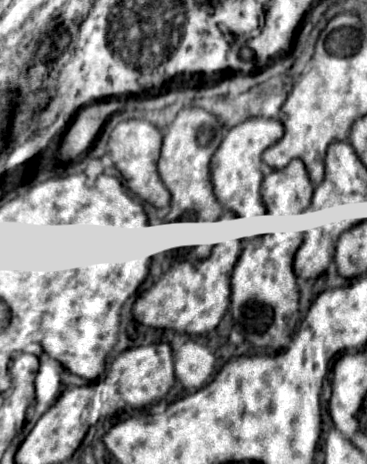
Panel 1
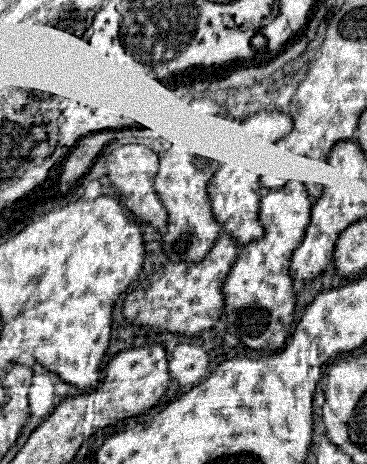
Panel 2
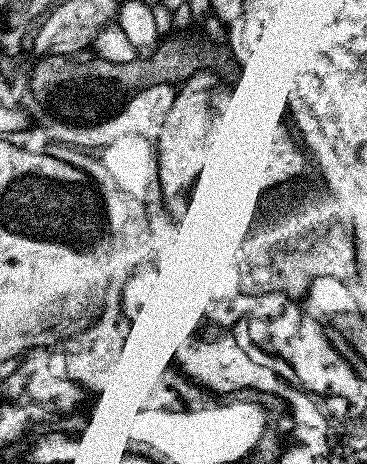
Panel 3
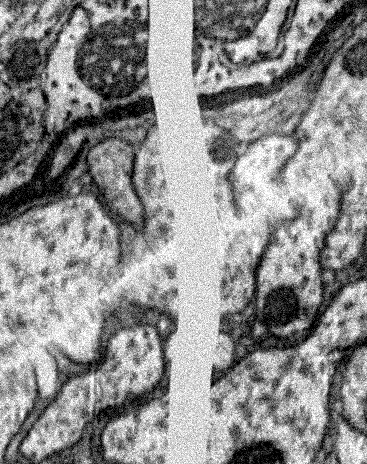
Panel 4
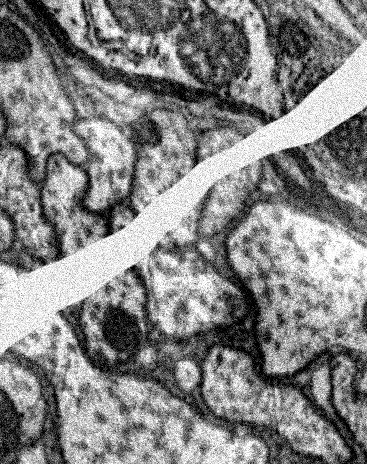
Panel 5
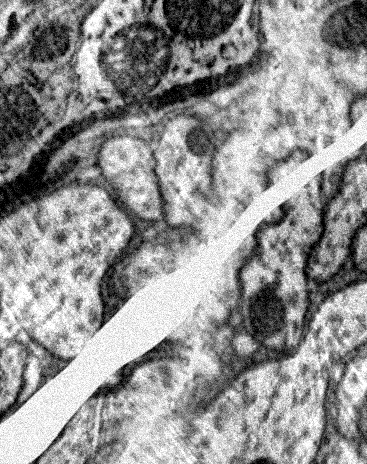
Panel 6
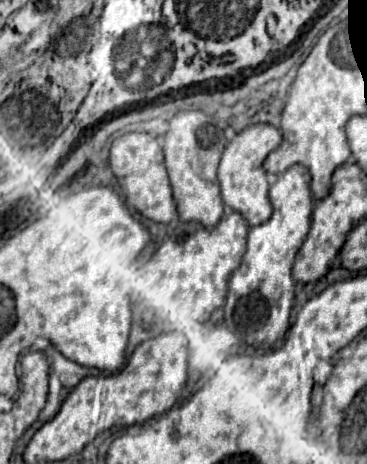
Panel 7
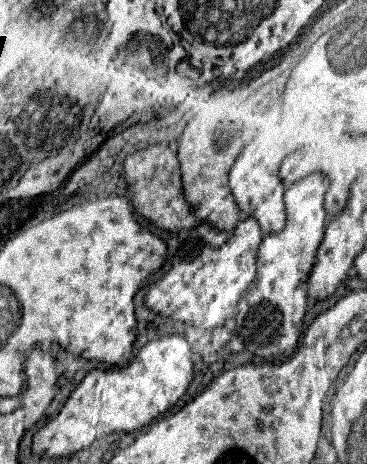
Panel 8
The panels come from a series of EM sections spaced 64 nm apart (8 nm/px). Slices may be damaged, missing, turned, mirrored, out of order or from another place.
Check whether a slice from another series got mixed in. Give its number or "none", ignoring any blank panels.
3

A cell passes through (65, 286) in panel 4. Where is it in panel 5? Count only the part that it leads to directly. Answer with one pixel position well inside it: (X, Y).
(314, 286)

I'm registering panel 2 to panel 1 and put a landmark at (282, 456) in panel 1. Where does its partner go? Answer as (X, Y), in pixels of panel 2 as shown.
(278, 453)

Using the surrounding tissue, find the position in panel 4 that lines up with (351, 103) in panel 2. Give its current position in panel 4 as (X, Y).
(357, 129)

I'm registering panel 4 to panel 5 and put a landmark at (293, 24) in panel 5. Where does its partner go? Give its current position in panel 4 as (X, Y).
(24, 45)

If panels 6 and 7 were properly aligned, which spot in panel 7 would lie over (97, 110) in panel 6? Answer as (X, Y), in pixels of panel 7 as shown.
(106, 108)

